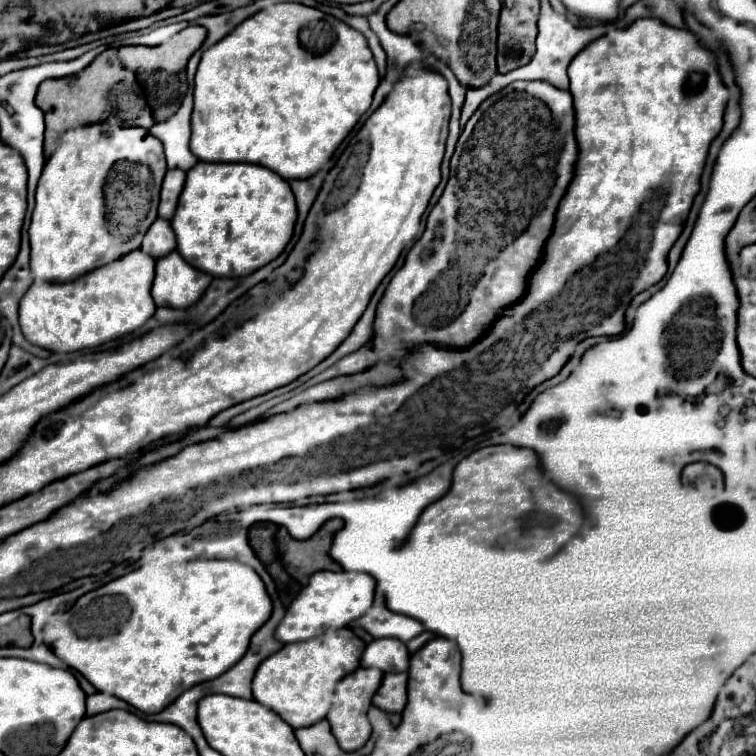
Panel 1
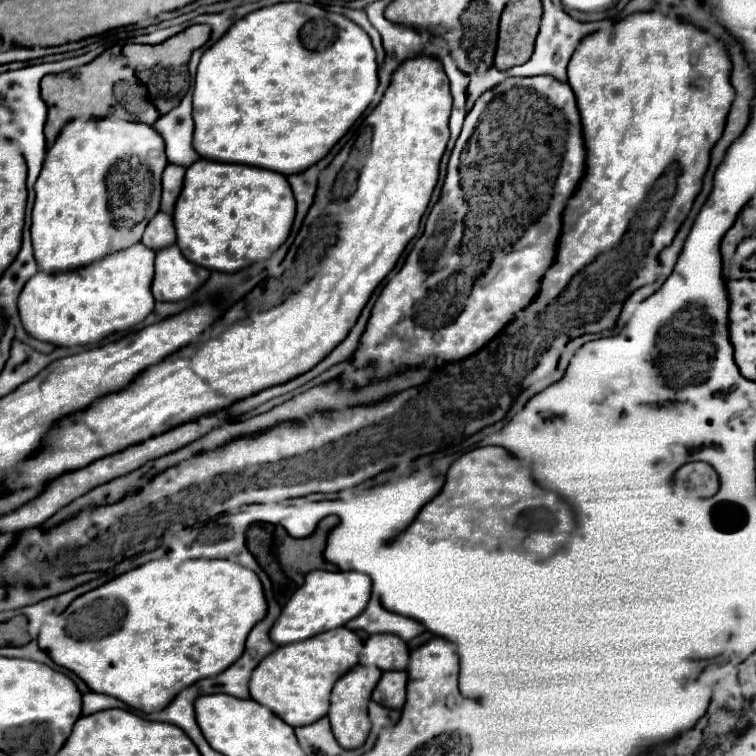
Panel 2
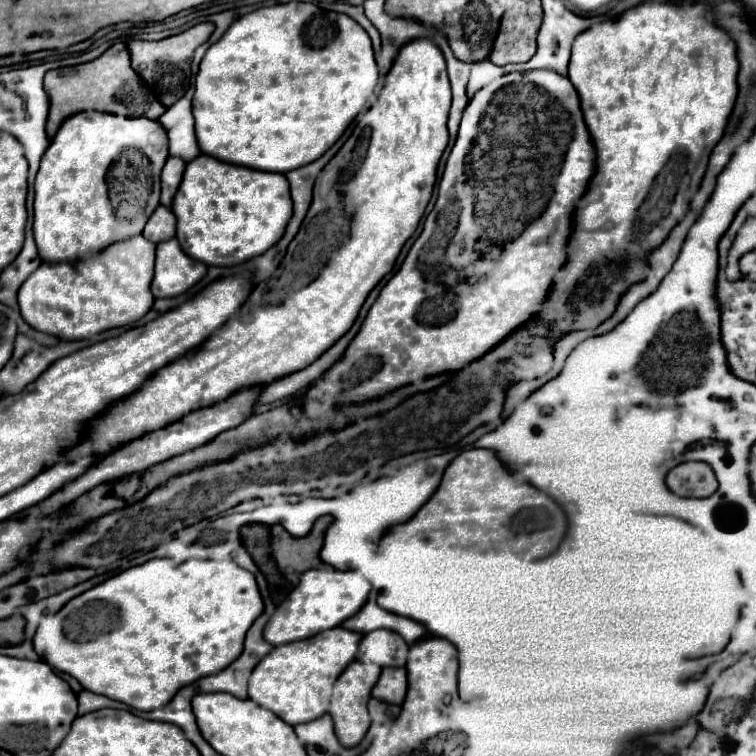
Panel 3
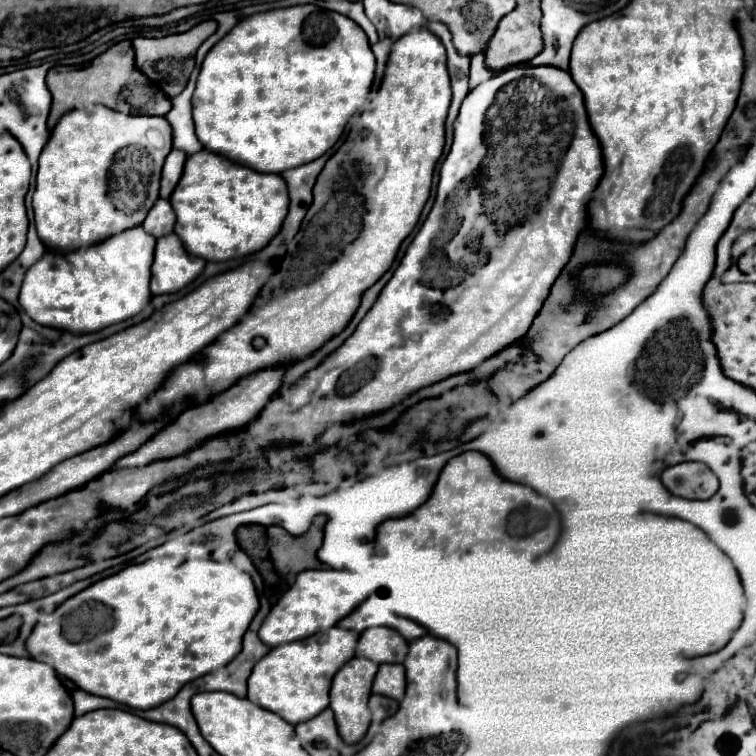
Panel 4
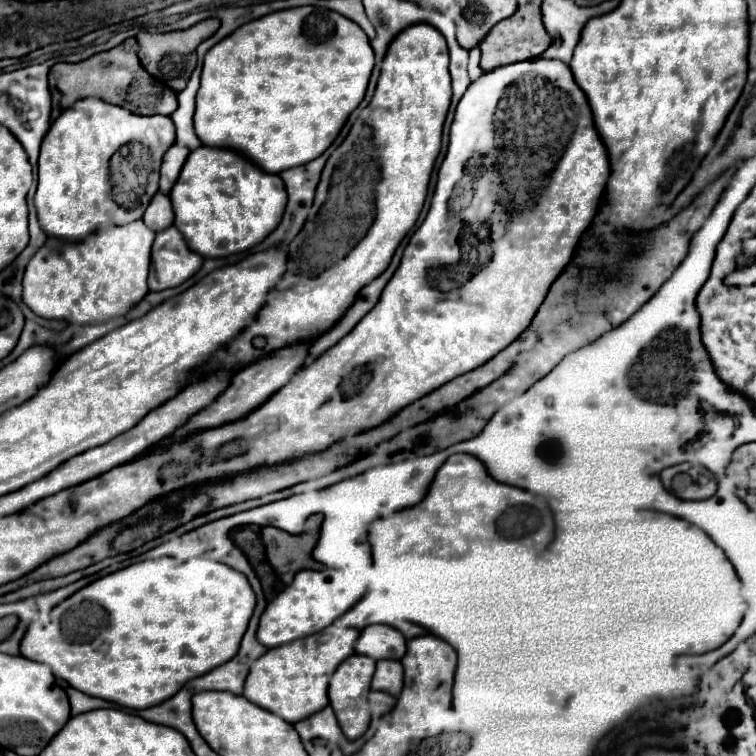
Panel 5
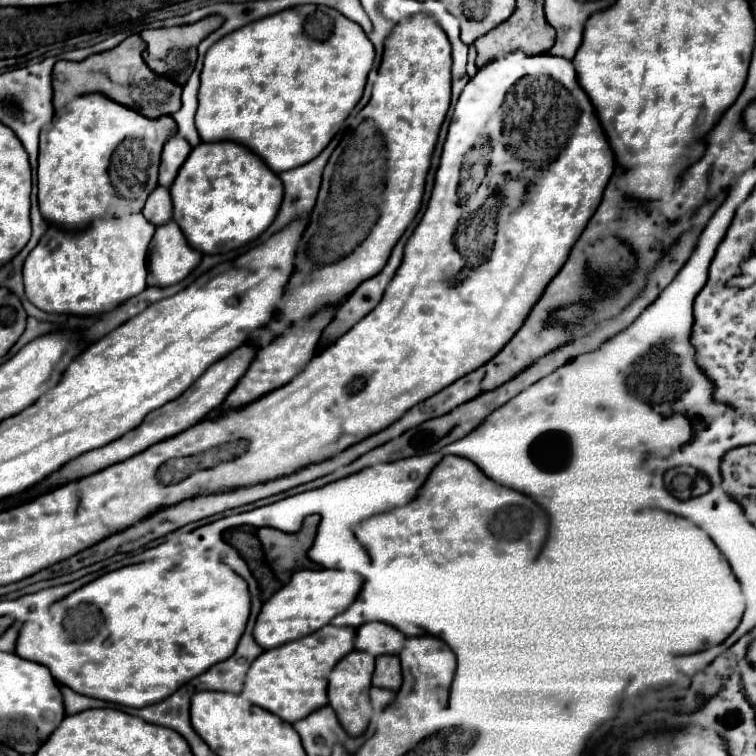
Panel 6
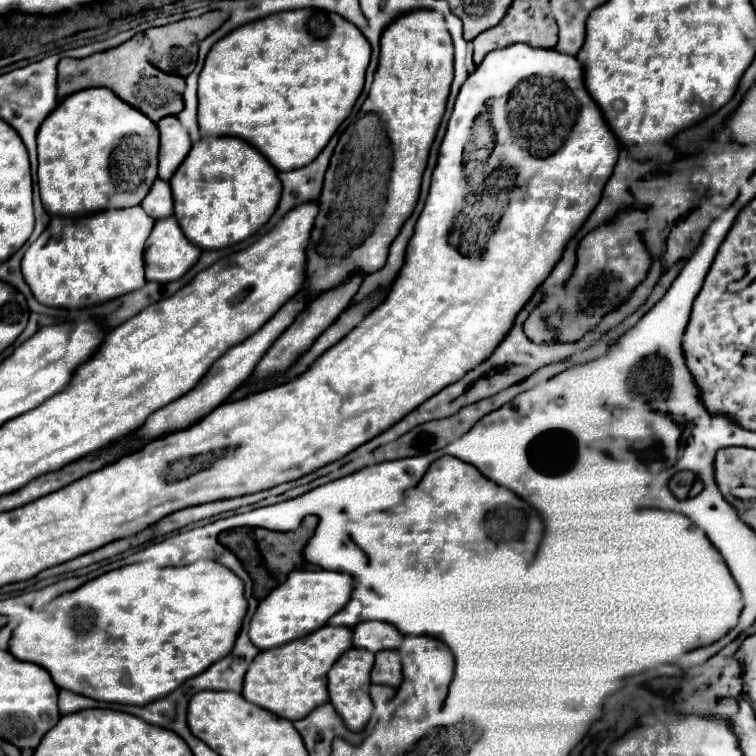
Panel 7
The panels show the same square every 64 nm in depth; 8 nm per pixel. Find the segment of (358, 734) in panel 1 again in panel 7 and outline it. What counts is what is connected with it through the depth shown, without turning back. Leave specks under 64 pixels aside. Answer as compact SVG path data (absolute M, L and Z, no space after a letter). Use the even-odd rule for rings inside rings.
M350 648L344 652L338 662L330 668L328 672L328 692L330 692L330 702L336 708L336 712L344 718L346 726L352 732L360 732L374 710L374 704L370 700L370 670L374 666L374 654L370 650L360 650L360 648Z

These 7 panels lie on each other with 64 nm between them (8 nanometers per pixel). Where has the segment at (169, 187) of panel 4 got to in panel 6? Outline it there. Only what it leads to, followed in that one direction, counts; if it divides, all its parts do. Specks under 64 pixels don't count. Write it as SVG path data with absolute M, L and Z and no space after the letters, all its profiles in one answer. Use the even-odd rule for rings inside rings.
M178 130L168 138L168 142L164 144L164 150L162 150L162 164L160 164L160 178L158 178L160 186L168 188L174 182L180 166L188 158L190 150L192 148L188 146L188 142L184 142L184 138L180 138Z

